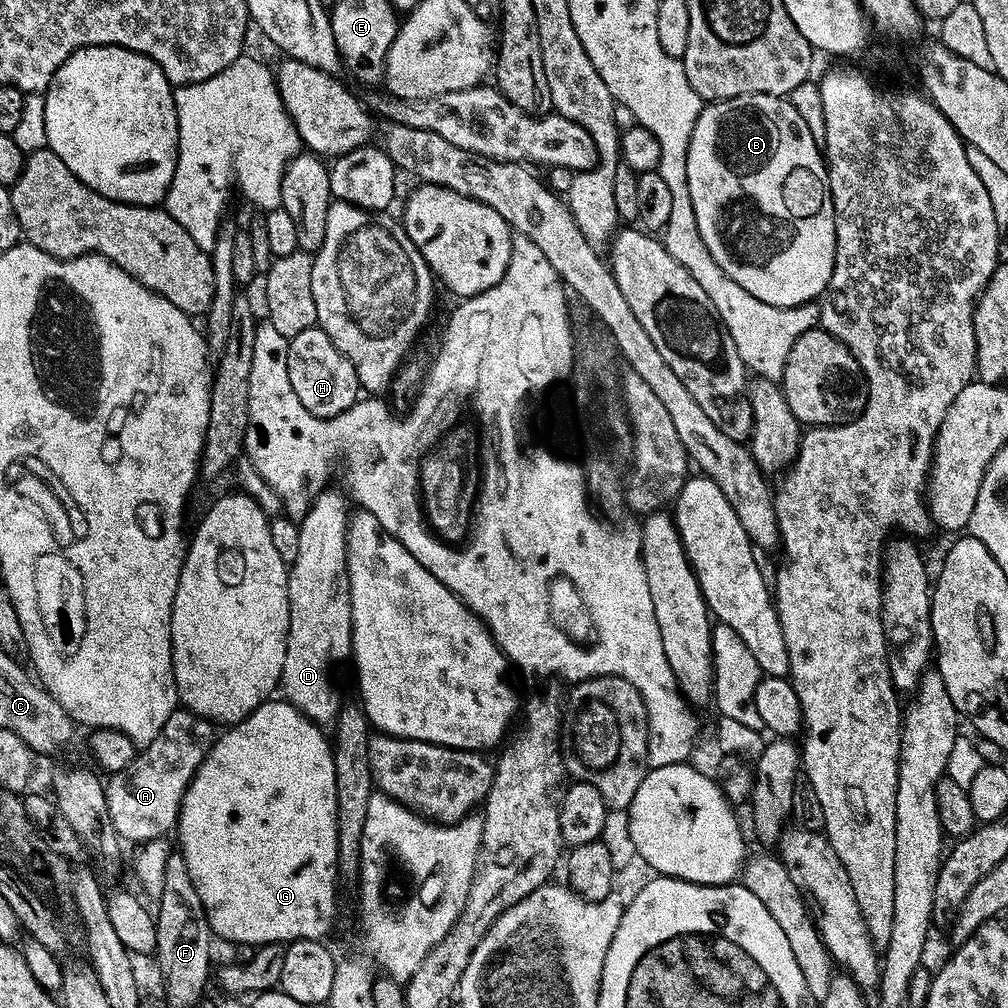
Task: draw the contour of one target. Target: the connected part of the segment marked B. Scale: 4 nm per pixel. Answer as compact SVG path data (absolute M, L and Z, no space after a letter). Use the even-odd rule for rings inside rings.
M754 94L718 100L701 107L700 117L694 126L694 134L690 138L690 150L686 158L686 176L694 206L694 218L698 218L698 232L702 242L706 242L706 250L710 250L714 262L718 262L718 266L722 266L722 270L726 270L726 274L730 274L730 278L738 282L738 286L742 286L742 290L754 294L754 298L770 306L793 308L799 304L815 301L827 289L832 277L836 253L836 215L832 191L828 185L828 165L821 145L816 144L814 135L810 134L810 127L806 126L805 119L798 114L790 99L782 96Z

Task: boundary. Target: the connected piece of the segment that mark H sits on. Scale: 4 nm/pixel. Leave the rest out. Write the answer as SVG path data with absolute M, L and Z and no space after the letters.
M318 326L302 330L302 334L289 339L288 373L290 386L294 386L294 394L298 394L302 406L310 410L310 414L323 419L350 410L362 396L354 366L332 345L328 335Z

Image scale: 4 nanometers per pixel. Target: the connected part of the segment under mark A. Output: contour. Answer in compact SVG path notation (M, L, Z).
M178 708L176 711L172 712L170 718L167 719L167 722L163 724L162 730L160 730L159 734L152 739L151 743L145 745L143 750L137 753L137 756L132 760L130 766L124 768L122 771L111 773L109 775L109 778L105 783L107 813L110 814L110 822L113 823L115 832L118 833L122 840L130 840L134 842L133 844L141 844L148 840L161 839L168 834L166 832L171 827L173 829L177 825L177 822L179 821L181 800L185 796L185 791L189 786L189 782L192 781L193 775L197 772L198 766L204 761L205 754L208 753L214 743L216 732L215 729L213 731L212 728L214 729L214 726L211 721L206 720L200 715L196 715L188 709Z

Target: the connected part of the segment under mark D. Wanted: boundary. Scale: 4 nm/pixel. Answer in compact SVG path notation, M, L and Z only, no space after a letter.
M325 490L313 499L303 520L299 521L298 558L288 570L288 601L290 626L286 642L286 662L278 685L283 699L321 726L332 726L340 713L342 699L336 689L336 671L340 664L349 663L352 654L352 607L350 606L350 578L348 577L348 522L350 500L342 491Z

